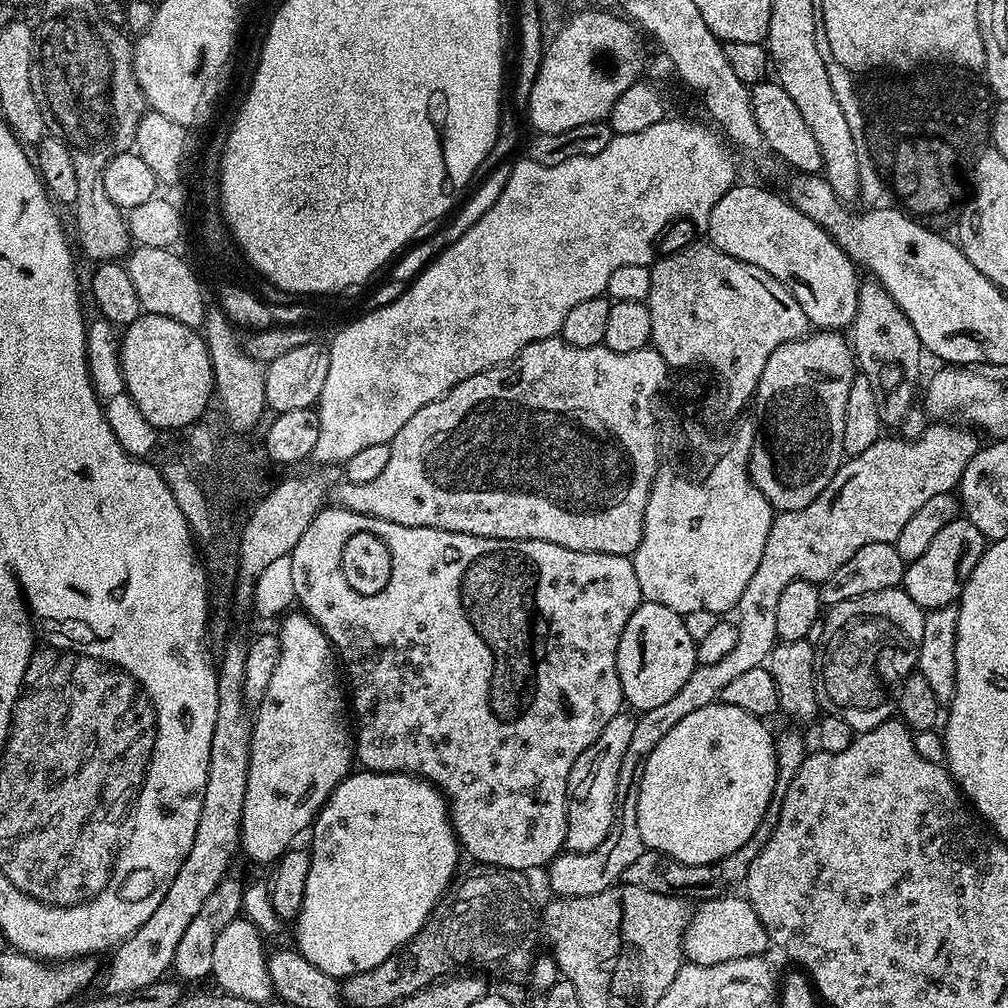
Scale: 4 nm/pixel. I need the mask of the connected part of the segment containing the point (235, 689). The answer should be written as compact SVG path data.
M236 638L229 639L226 646L225 656L218 663L218 671L216 674L216 689L218 690L218 718L214 722L214 738L210 738L210 766L206 774L206 794L202 794L202 814L198 814L198 830L194 830L194 846L190 846L190 854L186 854L186 862L182 862L182 870L178 870L178 874L174 878L174 882L170 882L170 886L166 890L166 898L162 898L162 902L158 902L158 910L154 910L154 914L150 914L150 918L146 918L146 922L142 922L142 926L138 926L138 930L133 932L127 940L120 941L115 945L112 958L112 969L108 972L108 981L105 982L103 991L107 995L122 994L123 992L133 992L134 990L142 990L146 986L156 984L158 981L165 979L169 975L172 963L174 962L174 952L177 949L178 942L181 941L182 934L186 931L186 926L190 925L194 916L198 914L198 910L205 905L206 898L213 893L214 888L218 886L220 880L225 879L229 875L228 867L232 864L232 859L238 856L240 846L240 827L242 826L242 806L246 800L246 774L248 773L248 755L250 754L250 742L252 741L252 721L249 705L244 698L244 675L246 674L246 656L248 654L247 647L243 643L239 644Z

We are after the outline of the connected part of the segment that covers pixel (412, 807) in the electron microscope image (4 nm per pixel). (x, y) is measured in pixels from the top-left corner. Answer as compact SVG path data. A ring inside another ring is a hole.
M367 770L353 771L330 794L330 798L324 803L316 819L312 821L310 837L311 862L309 877L306 878L306 898L302 898L302 910L294 921L296 927L295 947L318 970L337 978L347 978L356 972L374 970L378 962L386 962L390 954L394 954L406 942L410 942L419 934L424 925L428 923L429 916L436 910L436 905L445 899L444 891L451 889L452 875L456 872L456 863L462 857L462 849L459 840L456 839L456 831L452 828L450 809L444 793L427 780L421 780L419 776L408 776L405 772L370 772Z

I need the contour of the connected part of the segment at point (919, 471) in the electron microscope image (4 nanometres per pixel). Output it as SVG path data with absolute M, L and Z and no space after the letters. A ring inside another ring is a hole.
M956 422L929 423L924 432L913 440L881 438L874 442L874 446L862 450L862 454L848 456L826 486L826 490L822 490L822 494L818 494L818 498L814 498L810 506L802 510L779 513L773 519L770 534L766 538L766 550L762 550L762 562L758 570L754 570L750 582L746 582L746 590L742 590L742 598L738 605L740 617L735 617L734 620L738 628L738 642L734 642L734 650L730 650L730 654L726 654L722 662L697 666L690 674L686 686L682 686L682 690L678 690L678 694L674 694L674 698L669 698L664 705L654 706L654 710L639 713L634 734L630 737L630 747L626 749L626 758L622 758L622 770L618 770L616 820L612 823L610 834L606 834L602 846L594 850L579 854L561 854L547 865L548 884L556 891L553 893L557 897L598 894L617 883L623 877L626 866L638 862L638 854L646 851L642 834L638 834L638 794L644 759L651 754L654 746L658 746L658 742L662 742L662 738L666 738L666 734L670 734L670 730L674 730L674 726L678 726L678 722L682 722L682 718L686 718L686 714L694 714L694 710L702 710L702 706L717 703L722 690L726 690L729 682L746 674L746 670L761 667L772 655L772 649L778 643L774 614L778 610L778 598L782 590L786 590L786 586L790 586L790 582L795 580L808 580L819 586L826 578L830 578L830 574L834 574L834 570L838 570L838 566L842 566L842 562L854 558L854 554L858 554L862 546L870 546L870 542L895 542L898 534L902 534L902 526L910 522L910 517L925 502L938 494L955 493L959 489L960 479L970 458L974 458L974 454L981 446L981 437L971 427L961 426Z

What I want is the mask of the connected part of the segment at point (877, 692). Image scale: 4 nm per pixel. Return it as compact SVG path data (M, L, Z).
M903 587L878 590L827 609L818 676L823 691L825 688L829 698L841 708L837 709L850 722L853 733L874 730L874 726L897 715L900 685L911 672L917 671L924 614L925 609L910 599Z

